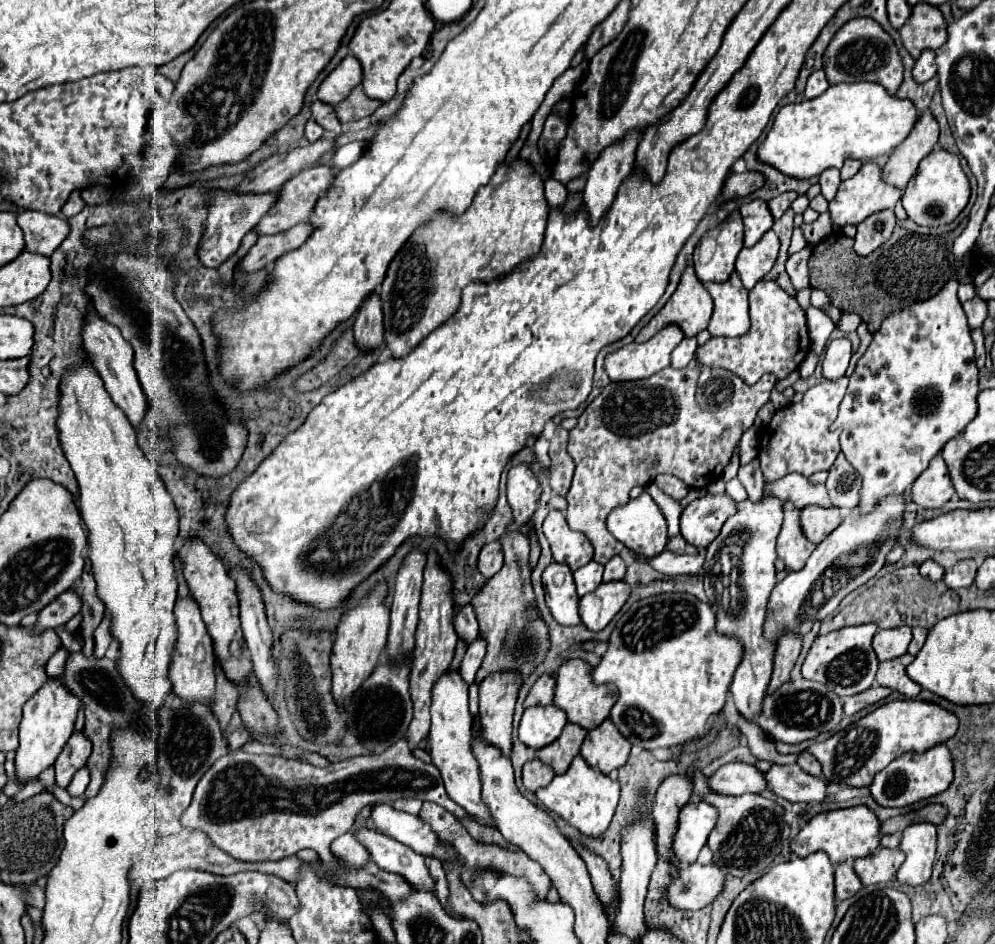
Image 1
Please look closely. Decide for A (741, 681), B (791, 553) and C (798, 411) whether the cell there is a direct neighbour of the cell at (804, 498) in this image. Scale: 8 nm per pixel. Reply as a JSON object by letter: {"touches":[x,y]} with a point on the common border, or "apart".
{"A":{"touches":[774,496]},"B":{"touches":[793,504]},"C":{"touches":[787,475]}}

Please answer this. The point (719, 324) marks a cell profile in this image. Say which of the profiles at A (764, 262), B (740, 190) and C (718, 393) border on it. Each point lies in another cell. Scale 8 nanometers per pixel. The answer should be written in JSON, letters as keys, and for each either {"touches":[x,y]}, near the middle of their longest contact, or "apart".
{"A":{"touches":[741,280]},"B":"apart","C":"apart"}

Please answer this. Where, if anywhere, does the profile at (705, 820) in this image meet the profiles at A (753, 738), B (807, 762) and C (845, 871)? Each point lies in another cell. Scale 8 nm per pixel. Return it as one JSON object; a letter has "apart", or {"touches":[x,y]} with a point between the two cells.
{"A":"apart","B":"apart","C":"apart"}

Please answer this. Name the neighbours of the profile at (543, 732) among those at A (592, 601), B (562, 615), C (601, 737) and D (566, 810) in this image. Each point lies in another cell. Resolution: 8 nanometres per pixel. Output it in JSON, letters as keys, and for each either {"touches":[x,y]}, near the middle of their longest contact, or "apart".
{"A":"apart","B":"apart","C":"apart","D":"apart"}

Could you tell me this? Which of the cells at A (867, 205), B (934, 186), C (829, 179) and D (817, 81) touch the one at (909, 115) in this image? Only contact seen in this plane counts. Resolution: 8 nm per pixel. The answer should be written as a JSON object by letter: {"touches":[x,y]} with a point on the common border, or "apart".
{"A":{"touches":[870,159]},"B":"apart","C":{"touches":[829,168]},"D":{"touches":[819,95]}}

